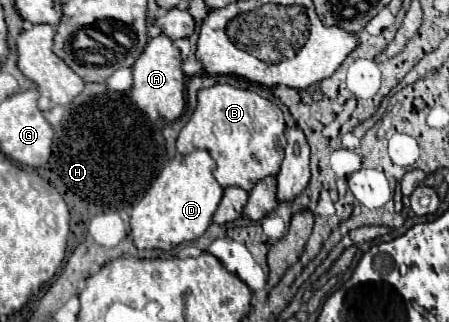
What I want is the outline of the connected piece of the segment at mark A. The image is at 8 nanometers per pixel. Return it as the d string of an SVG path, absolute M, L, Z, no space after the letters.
M158 35L148 41L140 57L136 59L132 67L132 89L130 89L130 99L132 103L146 113L150 119L162 117L164 121L172 123L174 119L180 117L184 111L184 83L186 75L180 69L180 51L172 45L172 41L166 35Z

